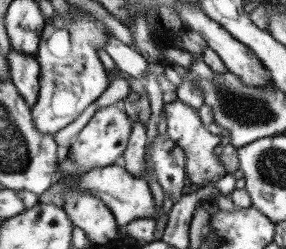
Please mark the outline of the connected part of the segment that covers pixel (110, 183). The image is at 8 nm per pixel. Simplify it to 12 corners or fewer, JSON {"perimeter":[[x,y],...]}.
{"perimeter":[[121,162],[87,170],[74,188],[100,198],[118,225],[157,215],[147,181]]}

